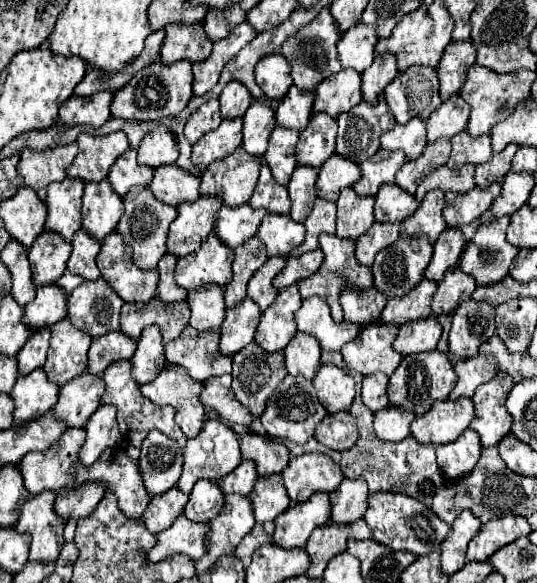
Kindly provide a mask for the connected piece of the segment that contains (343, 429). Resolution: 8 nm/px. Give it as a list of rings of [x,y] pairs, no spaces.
[[[349,412],[327,414],[315,428],[315,438],[331,450],[349,450],[357,442],[357,422]]]

